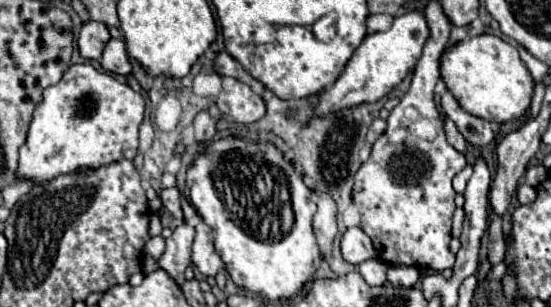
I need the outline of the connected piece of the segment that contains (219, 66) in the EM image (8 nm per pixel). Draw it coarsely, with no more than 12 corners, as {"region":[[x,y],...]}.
{"region":[[220,52],[214,70],[248,84],[256,94],[266,88],[250,76],[228,52]]}

